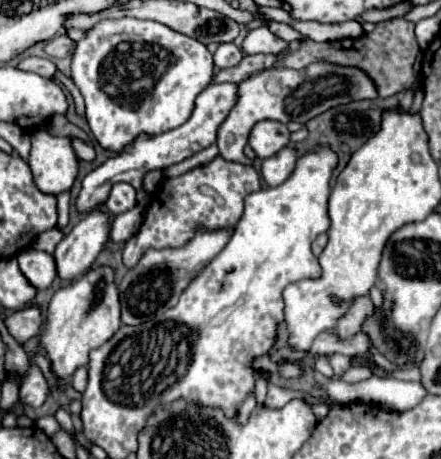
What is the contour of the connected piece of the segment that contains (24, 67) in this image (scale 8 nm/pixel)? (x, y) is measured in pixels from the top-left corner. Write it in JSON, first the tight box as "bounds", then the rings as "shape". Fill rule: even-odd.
{"bounds":[17,57,57,77],"shape":[[[27,57],[27,59],[19,61],[17,69],[21,69],[21,71],[33,71],[33,73],[37,73],[41,77],[53,77],[53,73],[55,73],[57,67],[49,59],[43,59],[43,57]]]}

